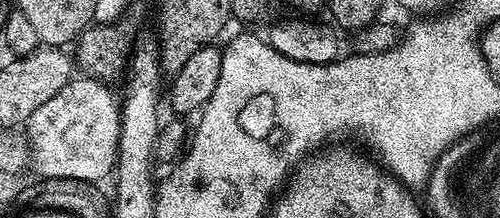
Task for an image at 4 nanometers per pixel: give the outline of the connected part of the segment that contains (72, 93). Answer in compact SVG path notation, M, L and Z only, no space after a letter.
M73 78L53 98L31 114L25 123L26 137L30 143L31 166L36 175L59 182L87 180L95 182L114 173L117 165L117 145L121 131L121 108L118 99L103 83L93 78Z

